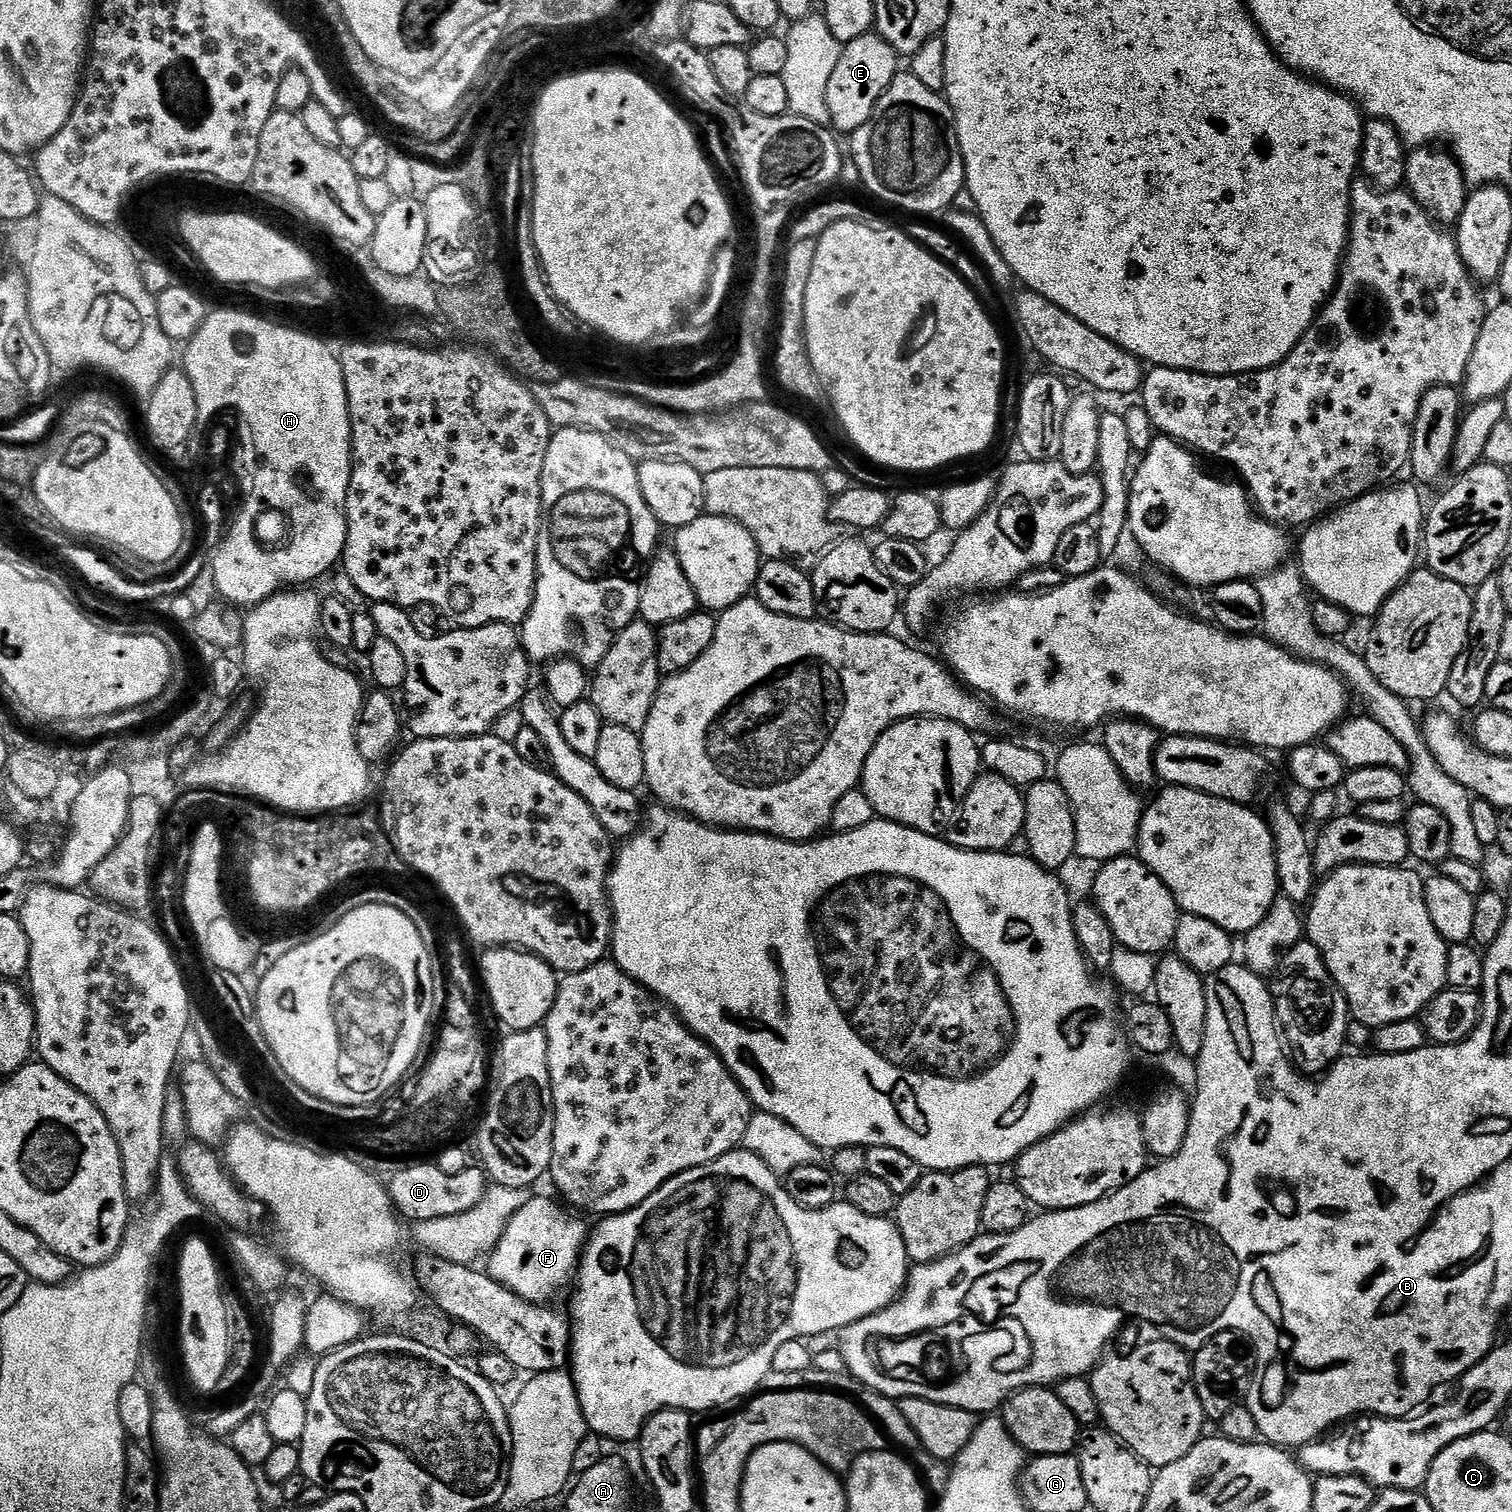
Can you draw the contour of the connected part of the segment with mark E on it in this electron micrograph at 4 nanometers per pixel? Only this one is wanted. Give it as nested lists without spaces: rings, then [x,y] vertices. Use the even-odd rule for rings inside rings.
[[[879,34],[854,38],[854,42],[844,45],[842,58],[838,58],[838,67],[830,78],[830,86],[826,86],[826,106],[830,110],[831,127],[837,133],[857,132],[872,117],[874,106],[897,74],[896,60],[898,53]]]

